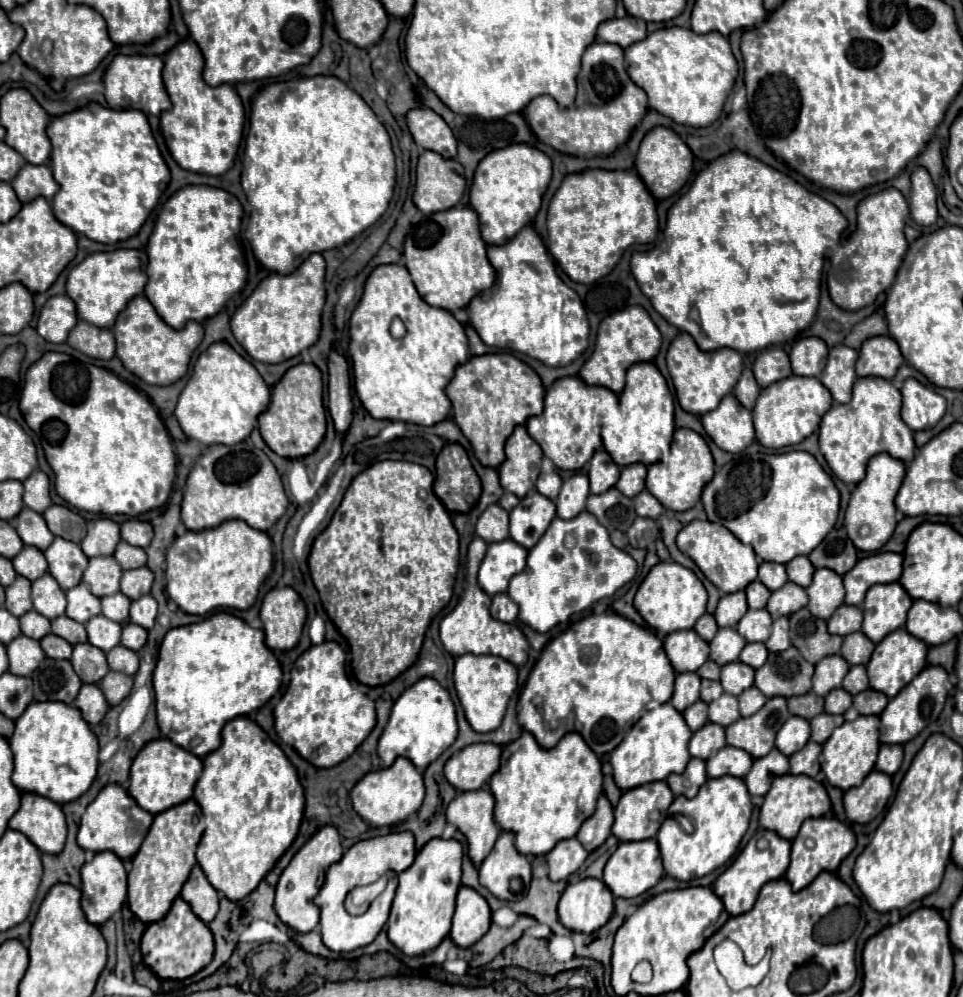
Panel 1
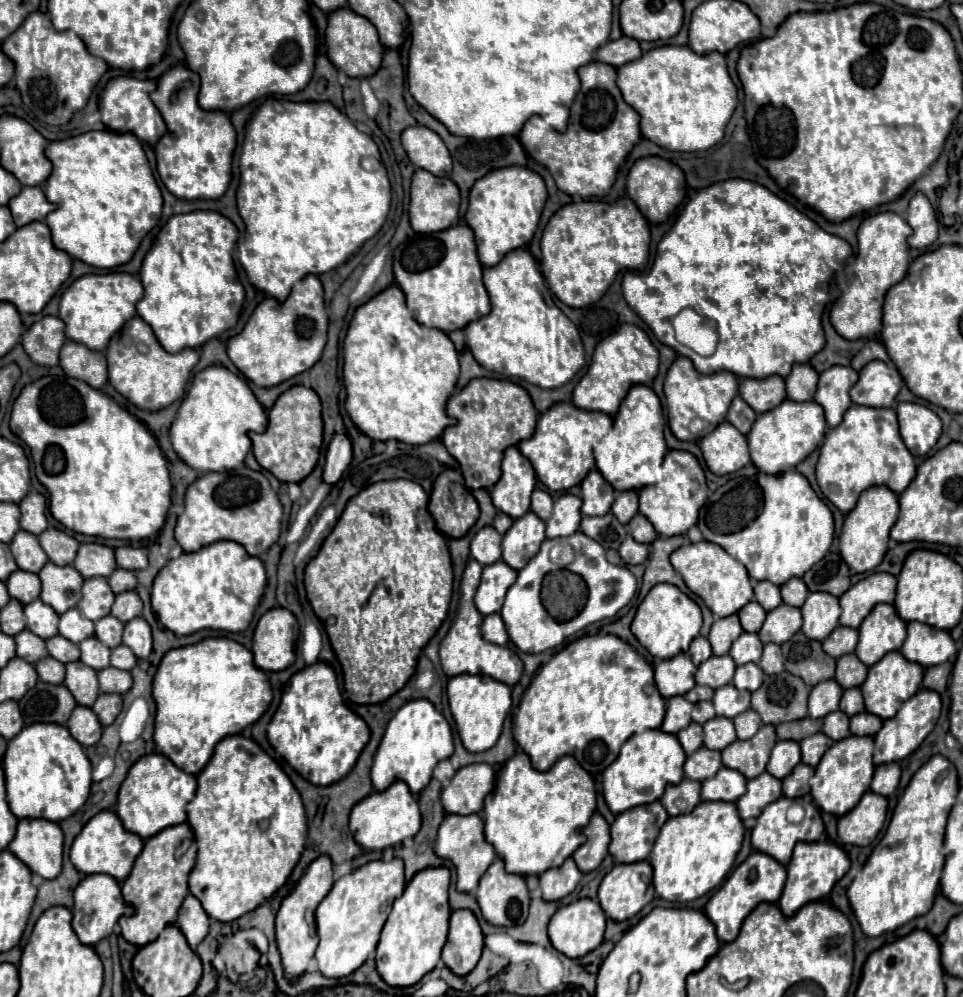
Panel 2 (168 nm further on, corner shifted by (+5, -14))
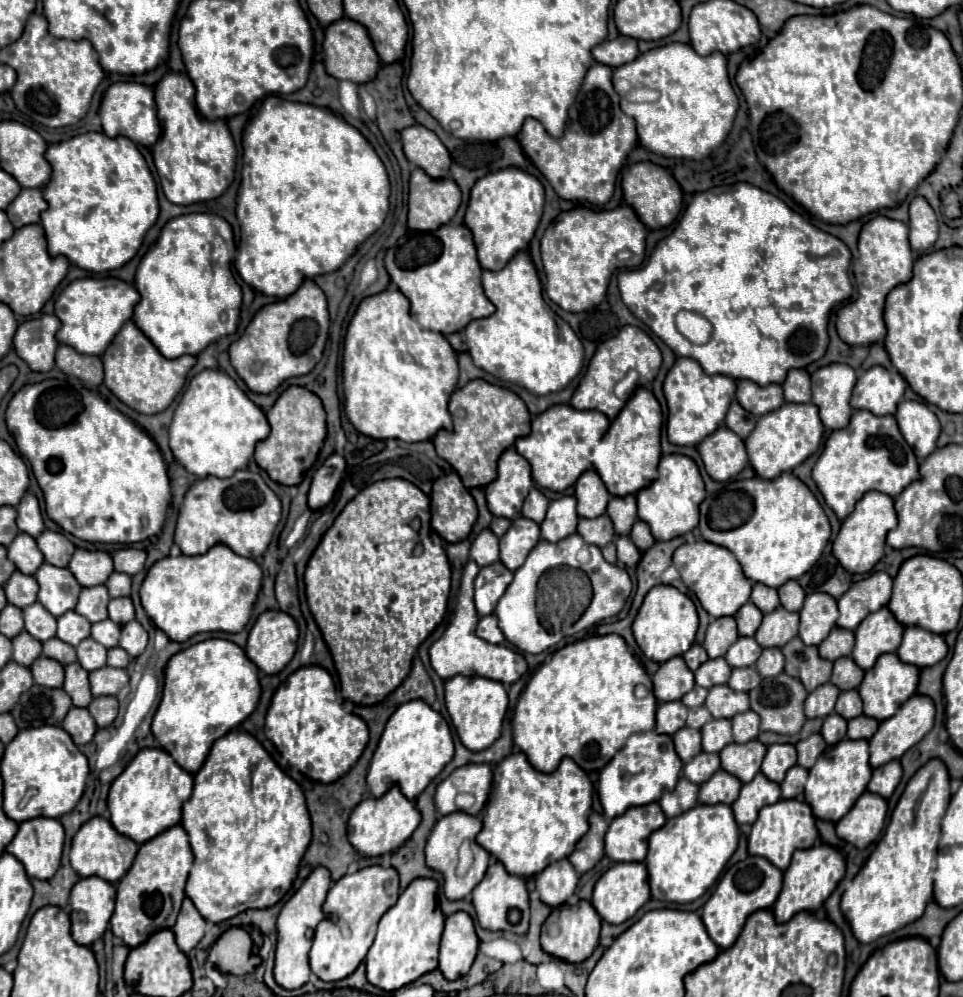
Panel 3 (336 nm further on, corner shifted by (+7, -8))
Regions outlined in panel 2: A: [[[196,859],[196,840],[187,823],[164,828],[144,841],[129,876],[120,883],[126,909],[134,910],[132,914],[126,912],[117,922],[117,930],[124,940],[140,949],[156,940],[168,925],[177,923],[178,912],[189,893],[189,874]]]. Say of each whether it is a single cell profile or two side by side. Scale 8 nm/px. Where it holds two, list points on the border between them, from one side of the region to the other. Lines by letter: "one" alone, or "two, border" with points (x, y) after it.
A: one

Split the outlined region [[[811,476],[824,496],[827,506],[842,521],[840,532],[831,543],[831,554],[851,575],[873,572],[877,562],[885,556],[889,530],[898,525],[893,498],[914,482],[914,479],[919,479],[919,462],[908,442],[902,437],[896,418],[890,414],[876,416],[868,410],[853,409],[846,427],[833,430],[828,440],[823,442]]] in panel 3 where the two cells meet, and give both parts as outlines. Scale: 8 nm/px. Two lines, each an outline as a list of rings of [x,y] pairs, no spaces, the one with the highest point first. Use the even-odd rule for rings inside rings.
[[[853,409],[846,427],[833,430],[823,442],[811,476],[827,506],[843,521],[866,492],[877,490],[892,499],[898,496],[914,479],[919,479],[919,462],[893,415],[876,416],[868,410]]]
[[[872,490],[862,495],[847,518],[841,522],[840,532],[831,543],[833,556],[838,559],[844,570],[851,575],[871,573],[877,562],[885,556],[889,530],[898,525],[895,503],[892,497],[884,492]]]

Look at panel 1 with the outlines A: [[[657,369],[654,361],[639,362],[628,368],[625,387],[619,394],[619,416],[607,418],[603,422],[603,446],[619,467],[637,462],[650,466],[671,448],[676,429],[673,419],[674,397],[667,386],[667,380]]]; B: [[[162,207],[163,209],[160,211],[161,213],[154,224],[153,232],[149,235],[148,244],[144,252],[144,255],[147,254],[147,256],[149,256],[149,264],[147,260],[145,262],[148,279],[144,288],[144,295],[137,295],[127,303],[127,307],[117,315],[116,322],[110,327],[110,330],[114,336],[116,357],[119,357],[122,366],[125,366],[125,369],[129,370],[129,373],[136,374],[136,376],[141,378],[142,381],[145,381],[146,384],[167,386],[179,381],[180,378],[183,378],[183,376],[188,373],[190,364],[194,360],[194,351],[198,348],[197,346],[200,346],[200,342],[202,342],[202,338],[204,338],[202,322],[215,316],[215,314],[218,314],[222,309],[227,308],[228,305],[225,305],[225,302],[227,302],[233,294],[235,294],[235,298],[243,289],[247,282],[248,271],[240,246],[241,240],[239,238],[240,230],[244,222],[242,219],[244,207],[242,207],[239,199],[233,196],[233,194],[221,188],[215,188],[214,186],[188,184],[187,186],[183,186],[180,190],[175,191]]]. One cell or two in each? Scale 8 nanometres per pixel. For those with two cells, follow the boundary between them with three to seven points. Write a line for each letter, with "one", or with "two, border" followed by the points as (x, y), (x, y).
A: one
B: two, border (143, 295), (148, 299), (156, 313), (173, 328), (179, 329), (189, 320), (201, 323)

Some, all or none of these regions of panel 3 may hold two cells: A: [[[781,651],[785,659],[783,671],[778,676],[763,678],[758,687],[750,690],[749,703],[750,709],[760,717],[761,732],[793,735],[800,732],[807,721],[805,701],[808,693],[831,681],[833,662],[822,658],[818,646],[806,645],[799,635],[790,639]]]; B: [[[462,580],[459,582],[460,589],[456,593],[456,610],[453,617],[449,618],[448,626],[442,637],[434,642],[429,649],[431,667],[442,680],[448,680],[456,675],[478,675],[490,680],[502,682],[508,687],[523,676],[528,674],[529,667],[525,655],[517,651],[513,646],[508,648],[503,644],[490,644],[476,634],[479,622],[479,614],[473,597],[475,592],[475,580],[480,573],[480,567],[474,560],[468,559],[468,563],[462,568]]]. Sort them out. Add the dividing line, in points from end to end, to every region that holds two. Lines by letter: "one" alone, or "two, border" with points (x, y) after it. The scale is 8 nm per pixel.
A: two, border (783, 671), (795, 677), (809, 692)
B: one

